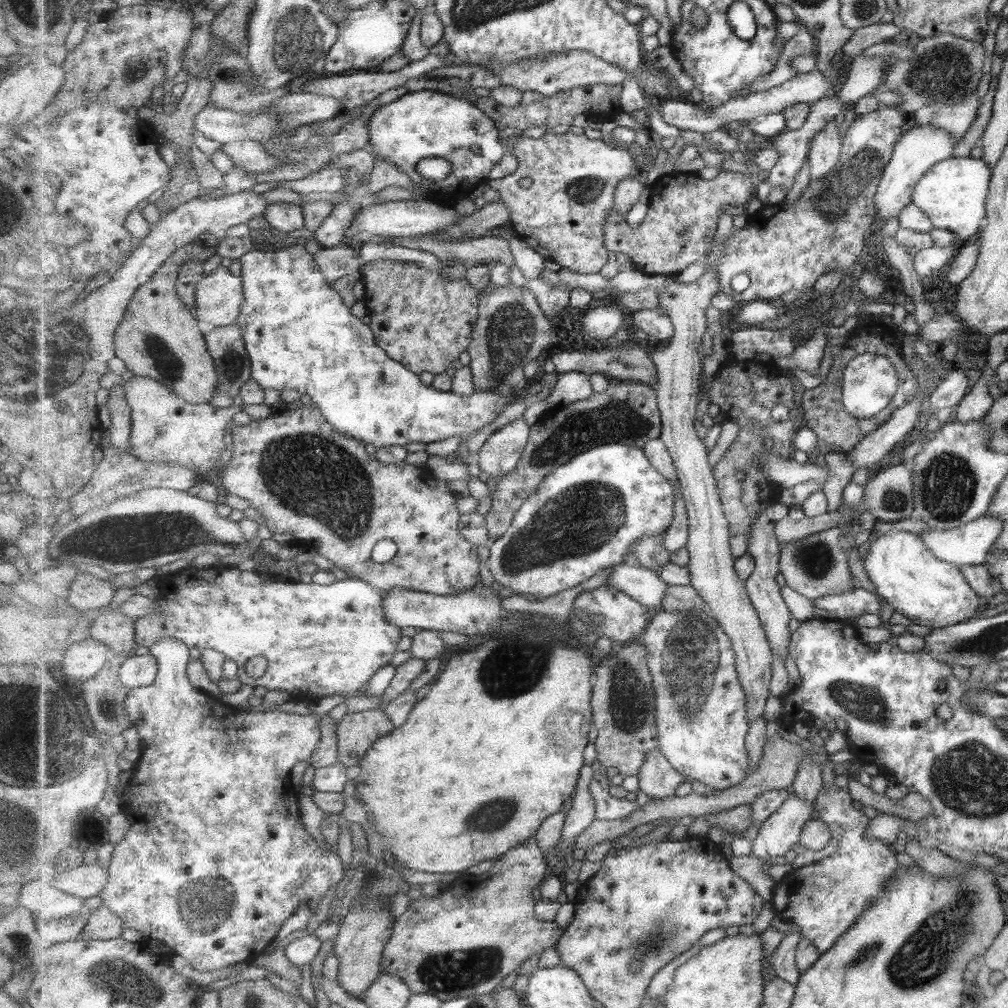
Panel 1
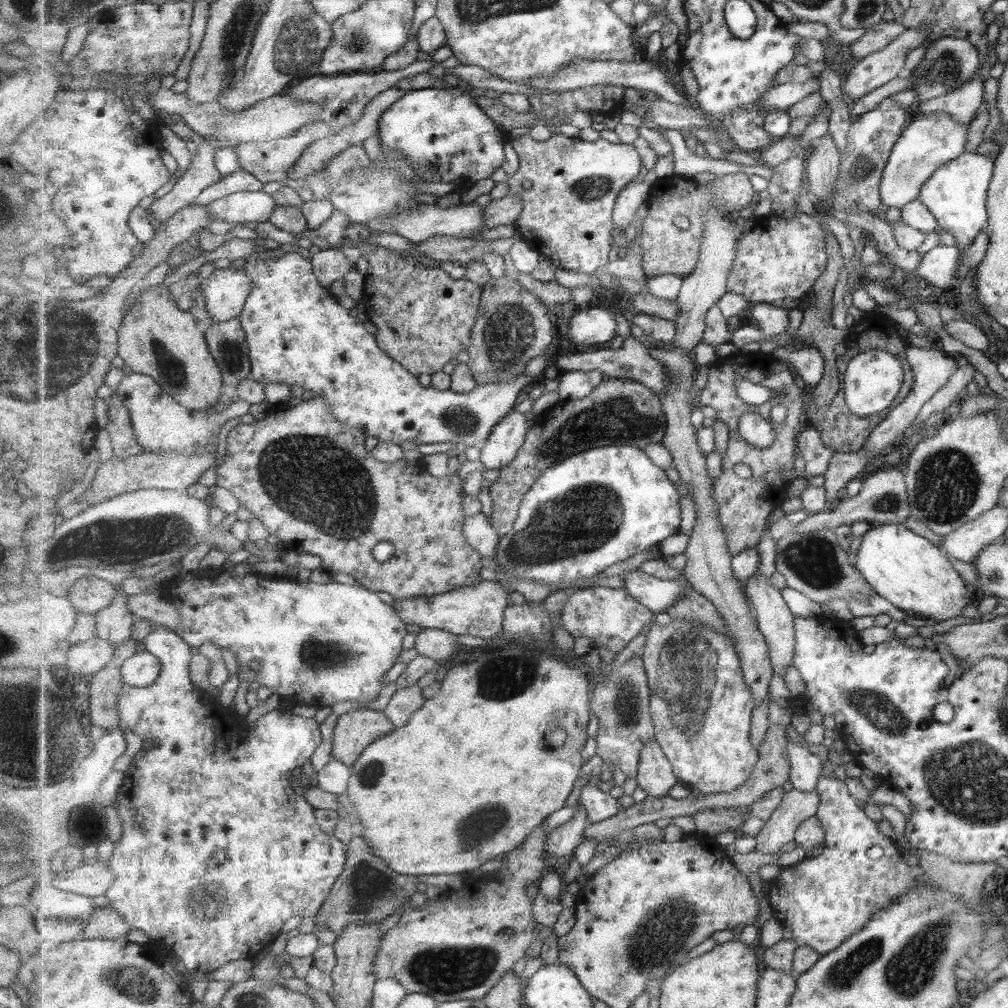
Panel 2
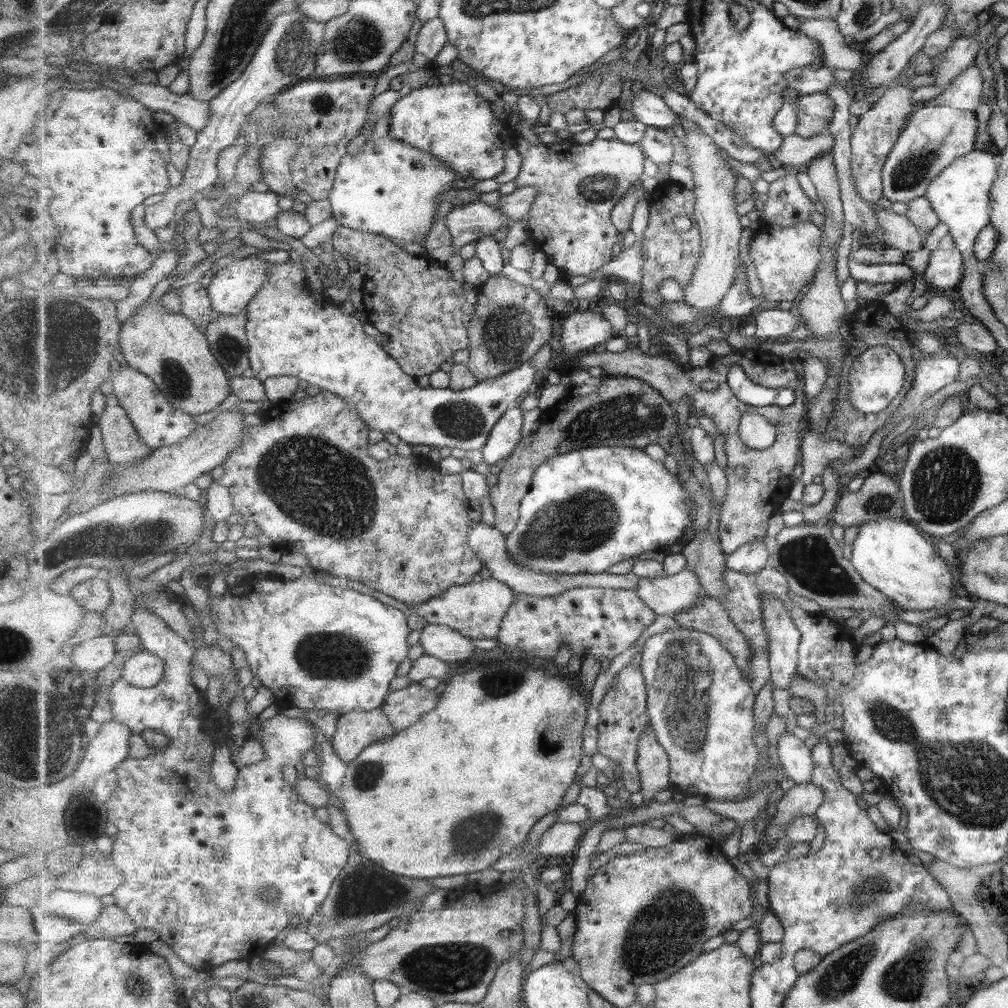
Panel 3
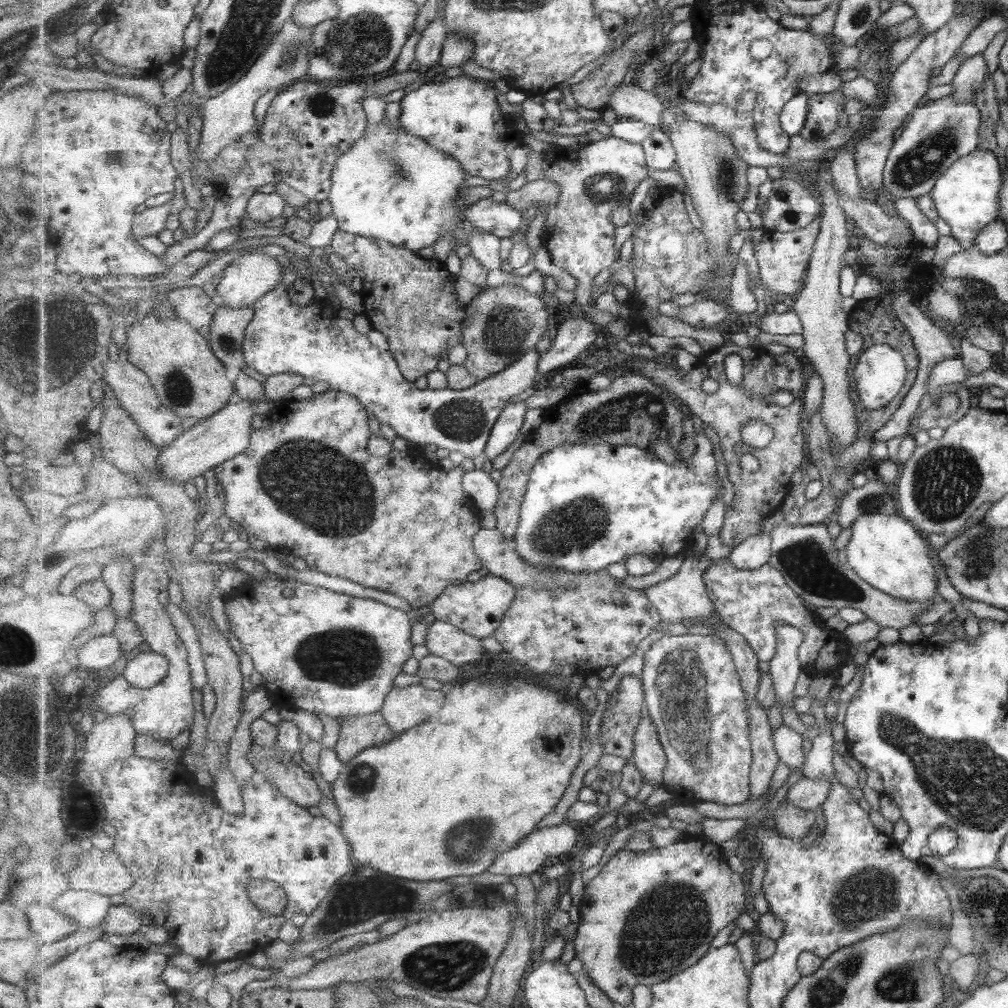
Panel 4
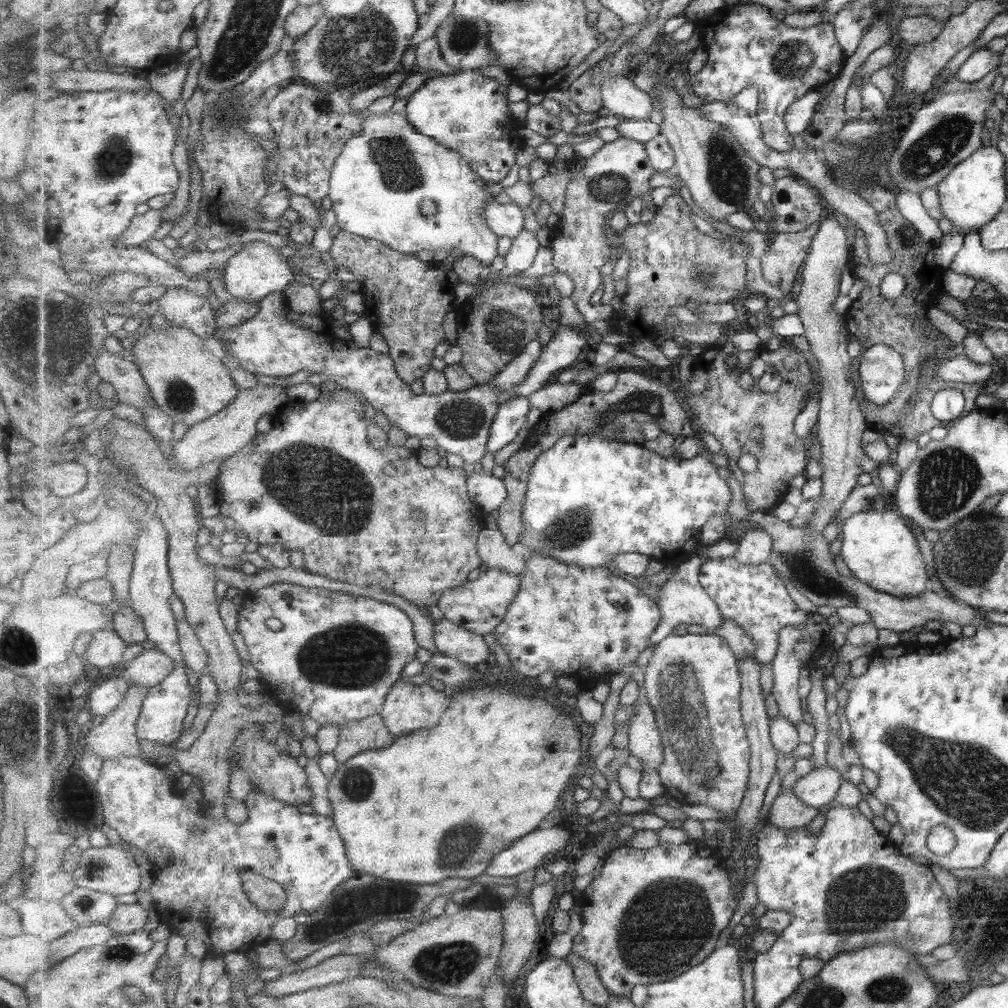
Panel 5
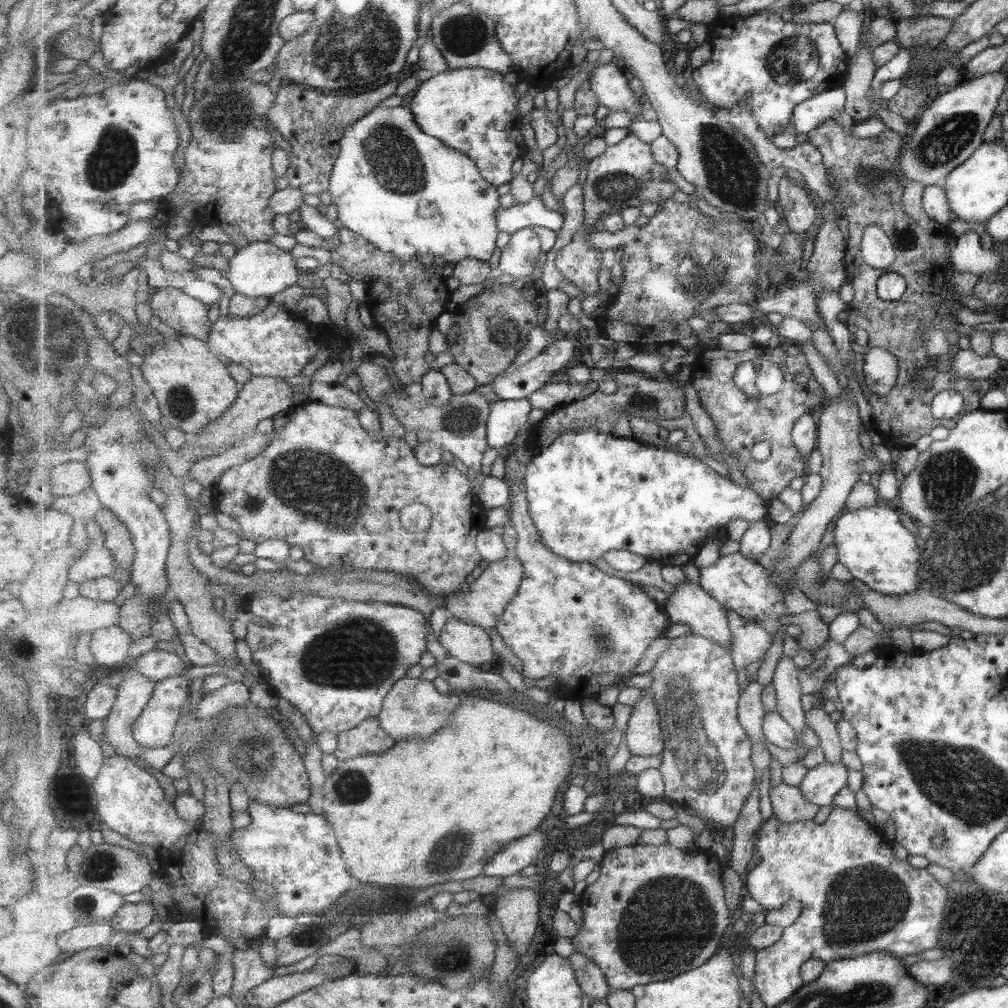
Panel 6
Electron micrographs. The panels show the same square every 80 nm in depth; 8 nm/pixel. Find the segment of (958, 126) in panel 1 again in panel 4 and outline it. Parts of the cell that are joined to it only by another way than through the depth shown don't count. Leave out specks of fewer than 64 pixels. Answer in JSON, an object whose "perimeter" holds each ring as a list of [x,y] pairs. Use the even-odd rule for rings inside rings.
{"perimeter":[[[981,54],[961,61],[950,82],[952,88],[950,96],[956,97],[956,100],[960,100],[960,102],[973,99],[972,89],[980,86],[985,75],[985,61]]]}

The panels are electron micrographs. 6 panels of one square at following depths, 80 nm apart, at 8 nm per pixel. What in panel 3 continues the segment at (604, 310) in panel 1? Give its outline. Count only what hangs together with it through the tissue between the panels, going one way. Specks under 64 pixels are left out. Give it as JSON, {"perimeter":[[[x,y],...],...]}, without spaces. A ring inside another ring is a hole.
{"perimeter":[[[579,311],[564,322],[561,333],[563,351],[559,356],[571,359],[583,350],[591,350],[615,336],[611,322],[600,312]]]}

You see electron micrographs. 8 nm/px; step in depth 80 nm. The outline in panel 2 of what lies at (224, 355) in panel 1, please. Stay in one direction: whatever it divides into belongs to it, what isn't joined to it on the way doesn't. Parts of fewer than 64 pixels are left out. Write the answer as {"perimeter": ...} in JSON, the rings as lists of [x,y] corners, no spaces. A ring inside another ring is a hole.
{"perimeter":[[[237,317],[229,322],[215,321],[205,333],[210,352],[220,365],[224,384],[237,390],[241,381],[252,376],[250,348],[242,320]]]}

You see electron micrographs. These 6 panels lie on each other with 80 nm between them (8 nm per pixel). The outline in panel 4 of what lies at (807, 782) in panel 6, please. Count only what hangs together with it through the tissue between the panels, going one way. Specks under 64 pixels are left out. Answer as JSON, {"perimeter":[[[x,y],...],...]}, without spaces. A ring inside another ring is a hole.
{"perimeter":[[[803,776],[788,789],[786,802],[803,810],[817,811],[828,799],[832,784],[828,780],[811,780]]]}

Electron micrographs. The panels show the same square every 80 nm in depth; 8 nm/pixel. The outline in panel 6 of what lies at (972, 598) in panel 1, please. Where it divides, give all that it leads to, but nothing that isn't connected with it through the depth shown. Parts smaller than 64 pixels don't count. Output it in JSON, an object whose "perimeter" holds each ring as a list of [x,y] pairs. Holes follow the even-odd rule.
{"perimeter":[[[878,503],[843,511],[832,528],[840,563],[867,588],[891,596],[904,595],[921,587],[922,580],[917,574],[919,550],[915,538],[903,526],[899,526],[899,518],[893,510],[881,508]]]}

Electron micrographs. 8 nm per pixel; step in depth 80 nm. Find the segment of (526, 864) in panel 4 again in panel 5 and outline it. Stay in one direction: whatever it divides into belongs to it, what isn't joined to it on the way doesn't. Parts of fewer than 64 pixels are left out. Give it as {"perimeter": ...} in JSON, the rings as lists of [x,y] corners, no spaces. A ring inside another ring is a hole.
{"perimeter":[[[559,826],[546,828],[541,827],[536,831],[531,832],[531,834],[517,840],[513,843],[511,848],[508,848],[498,854],[490,863],[489,868],[486,868],[485,874],[514,878],[524,872],[529,872],[533,869],[537,870],[541,866],[541,862],[545,860],[545,856],[547,856],[547,854],[553,854],[556,857],[559,857],[561,850],[565,850],[565,848],[567,848],[567,844],[569,844],[571,836],[572,832],[570,830],[565,830],[565,828],[561,828]]]}

